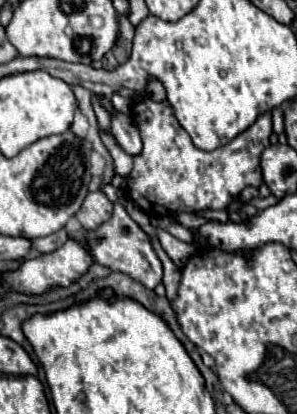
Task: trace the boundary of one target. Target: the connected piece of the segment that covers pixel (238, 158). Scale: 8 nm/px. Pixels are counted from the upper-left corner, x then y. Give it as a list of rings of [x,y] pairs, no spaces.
[[[153,99],[135,101],[133,119],[141,131],[143,151],[135,157],[135,167],[129,177],[115,175],[113,185],[127,191],[127,195],[151,215],[169,215],[177,211],[221,211],[247,187],[259,187],[263,183],[259,157],[269,145],[273,131],[271,113],[263,113],[249,129],[231,139],[227,145],[215,151],[203,151],[193,145],[187,131],[177,123],[171,105],[155,103]]]

